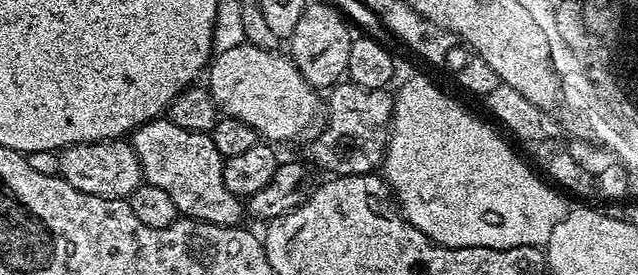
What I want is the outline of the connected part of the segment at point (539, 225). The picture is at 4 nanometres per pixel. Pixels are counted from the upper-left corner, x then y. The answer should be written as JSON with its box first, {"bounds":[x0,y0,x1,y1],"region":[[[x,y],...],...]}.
{"bounds":[381,79,565,248],"region":[[[411,79],[400,91],[394,92],[395,108],[391,114],[391,137],[387,141],[387,154],[383,156],[381,164],[382,178],[387,180],[392,196],[397,200],[397,206],[425,237],[443,247],[538,247],[542,248],[553,233],[553,229],[563,220],[565,206],[563,199],[558,195],[554,186],[542,183],[517,156],[511,152],[511,147],[499,135],[494,135],[479,119],[474,119],[459,103],[454,103],[439,87],[434,87],[427,79]]]}

